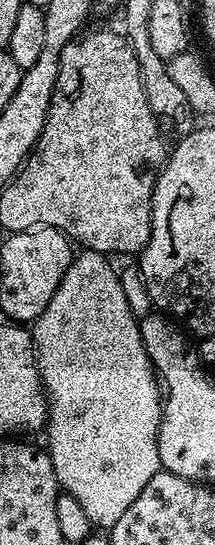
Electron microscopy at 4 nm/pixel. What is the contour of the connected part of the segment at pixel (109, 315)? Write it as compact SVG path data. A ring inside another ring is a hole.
M92 250L77 253L62 276L62 284L58 284L58 292L50 296L50 304L36 317L30 333L48 396L46 449L61 491L78 500L93 527L110 528L162 468L158 456L162 386L144 347L140 323L126 304L117 267Z

